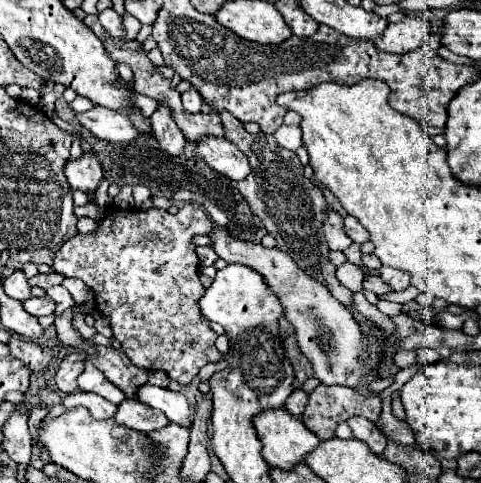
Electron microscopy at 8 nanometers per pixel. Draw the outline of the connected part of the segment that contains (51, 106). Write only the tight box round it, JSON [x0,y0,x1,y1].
[37,83,67,117]

